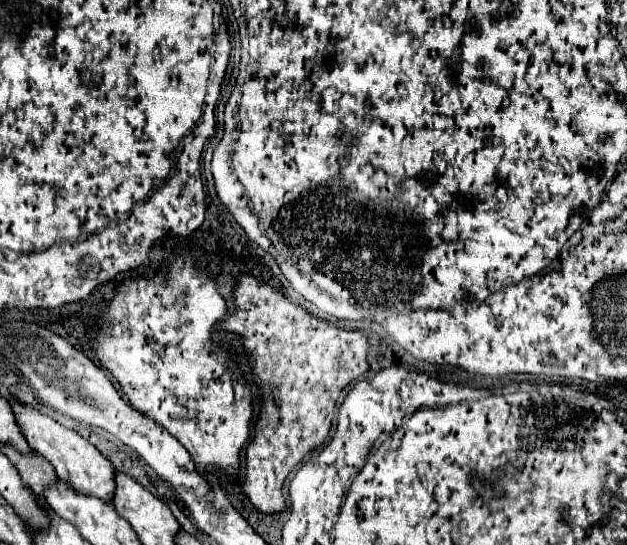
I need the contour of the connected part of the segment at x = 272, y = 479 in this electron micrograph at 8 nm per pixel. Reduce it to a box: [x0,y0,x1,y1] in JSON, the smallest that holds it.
[221,276,367,512]

